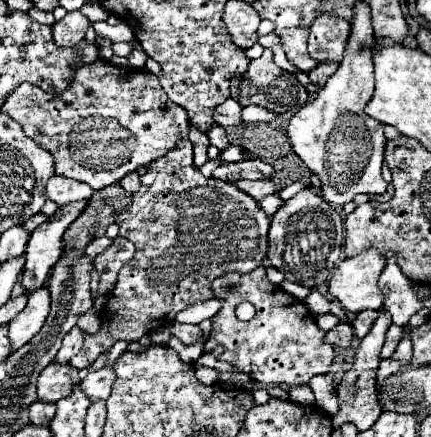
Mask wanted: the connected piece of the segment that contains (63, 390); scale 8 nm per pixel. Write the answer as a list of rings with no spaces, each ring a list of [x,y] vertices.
[[[51,362],[39,376],[37,380],[37,394],[39,400],[45,402],[57,402],[61,398],[65,398],[71,392],[71,386],[77,384],[79,378],[79,370],[71,368],[71,364],[57,364]]]

